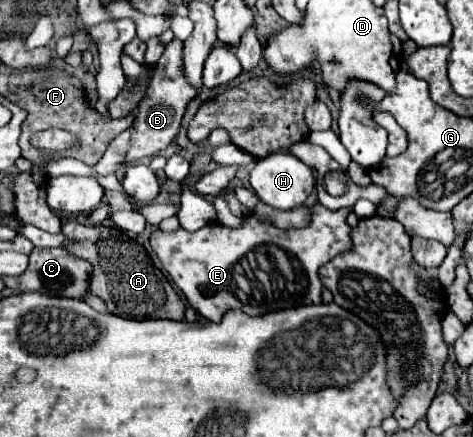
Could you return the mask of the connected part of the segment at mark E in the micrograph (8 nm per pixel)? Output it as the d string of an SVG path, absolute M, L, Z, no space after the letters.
M316 200L310 212L312 218L306 228L282 230L250 212L242 216L240 228L212 222L196 232L182 228L176 232L154 230L150 234L150 246L190 306L212 322L220 322L224 312L232 308L260 316L280 308L322 304L318 268L334 256L352 250L350 226L346 222L352 208L328 210Z

